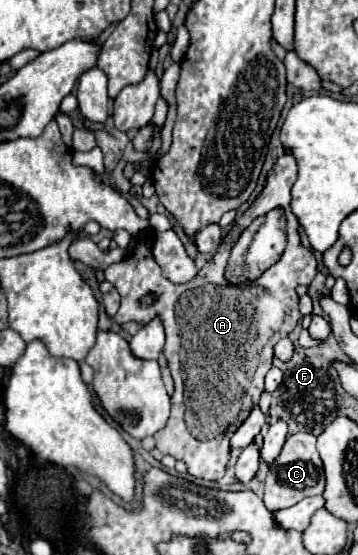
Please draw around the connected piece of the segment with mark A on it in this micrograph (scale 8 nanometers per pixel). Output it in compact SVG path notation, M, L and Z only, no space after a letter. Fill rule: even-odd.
M287 152L285 156L281 156L275 162L273 170L267 176L267 184L265 184L263 192L249 206L249 210L245 210L245 214L239 220L235 220L231 232L223 238L223 244L217 248L215 256L187 284L173 284L161 274L159 264L151 256L153 232L147 232L145 236L139 236L139 242L137 242L133 254L129 254L119 264L107 266L107 270L105 270L105 280L111 282L117 288L117 292L121 294L121 308L113 316L113 320L117 324L125 324L125 322L135 320L143 326L155 316L159 316L165 324L167 342L165 342L163 352L167 356L169 370L171 370L173 380L175 380L175 392L171 396L171 416L167 420L167 426L163 430L159 430L153 438L155 438L157 450L161 450L163 454L171 454L177 460L183 460L187 464L187 472L195 478L203 478L203 480L221 480L223 478L225 466L227 466L227 460L229 460L229 440L231 440L233 432L245 422L249 412L257 406L259 396L263 394L263 380L265 380L267 370L271 368L273 346L277 344L279 338L287 336L297 326L297 322L301 320L301 314L299 314L299 308L297 308L299 296L297 296L295 288L299 284L309 286L313 282L315 274L317 274L317 260L311 254L311 250L305 250L301 246L299 232L297 232L299 222L293 216L291 206L289 206L289 202L291 202L289 192L291 192L291 186L293 186L295 178L297 178L295 158ZM275 206L283 206L283 214L287 218L287 250L281 254L281 258L271 268L267 268L261 274L261 278L231 288L223 274L225 274L225 266L227 266L229 252L231 252L233 244L237 242L239 234L255 218L275 210ZM145 292L159 294L157 302L151 304L149 308L141 308L141 296Z

